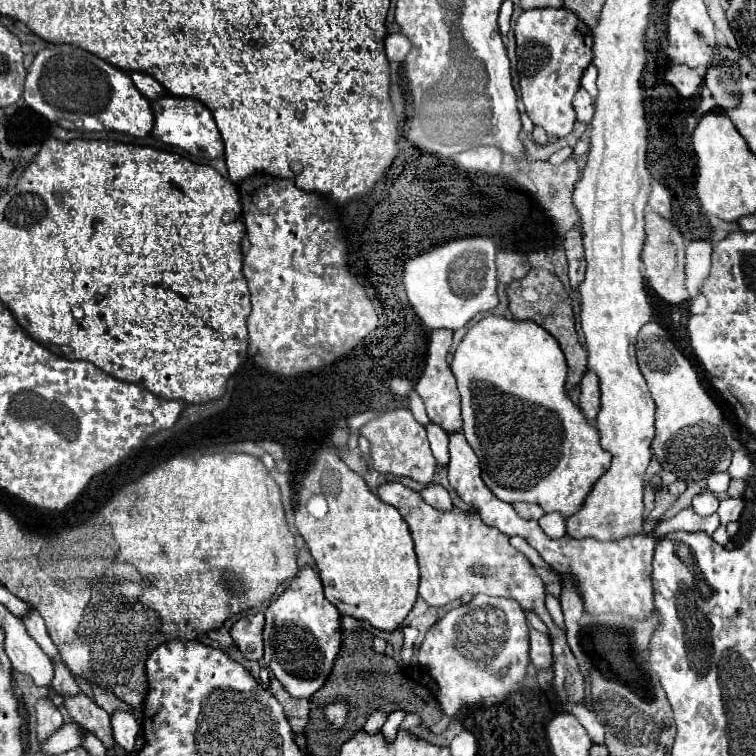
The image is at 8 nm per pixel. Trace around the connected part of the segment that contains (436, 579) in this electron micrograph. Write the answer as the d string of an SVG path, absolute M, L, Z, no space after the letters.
M386 482L378 486L376 494L392 504L402 518L406 520L410 534L414 538L414 552L420 566L420 596L430 606L444 606L462 598L464 594L488 594L488 596L504 596L520 602L524 610L534 610L540 614L542 622L550 630L552 648L554 648L554 690L564 690L564 704L584 706L584 674L578 668L578 660L572 654L566 632L560 630L552 616L544 606L544 584L540 576L534 572L532 564L510 546L508 536L496 530L494 526L486 526L476 512L464 512L460 508L440 512L426 504L422 496L400 482Z

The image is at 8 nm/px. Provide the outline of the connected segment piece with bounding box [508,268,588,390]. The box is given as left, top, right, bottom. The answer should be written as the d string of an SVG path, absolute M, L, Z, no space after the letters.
M532 268L524 278L512 282L508 286L508 310L512 312L514 320L532 320L538 322L544 330L548 330L560 344L566 362L568 362L568 378L566 378L566 388L572 390L574 386L580 384L584 372L586 372L586 350L578 342L578 334L574 328L574 314L572 314L572 300L566 294L562 282L558 280L556 274L544 270L544 268Z

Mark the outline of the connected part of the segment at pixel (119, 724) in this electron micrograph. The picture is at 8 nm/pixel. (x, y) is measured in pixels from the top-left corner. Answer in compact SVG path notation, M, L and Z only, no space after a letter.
M116 710L112 714L112 730L114 730L114 740L122 750L128 754L136 750L136 742L140 736L140 724L132 716L132 712L120 712Z

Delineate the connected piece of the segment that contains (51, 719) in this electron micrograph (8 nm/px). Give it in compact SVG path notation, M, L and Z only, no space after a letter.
M42 698L36 702L36 730L38 740L46 740L50 734L54 734L64 724L60 710L54 706L52 700Z

